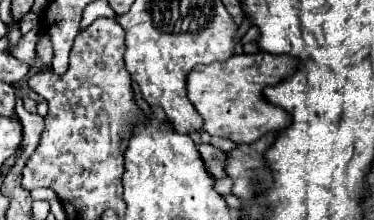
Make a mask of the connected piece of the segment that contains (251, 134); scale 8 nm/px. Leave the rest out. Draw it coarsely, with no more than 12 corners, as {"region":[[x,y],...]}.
{"region":[[264,52],[194,66],[202,130],[252,144],[290,116],[262,90],[296,72]]}

